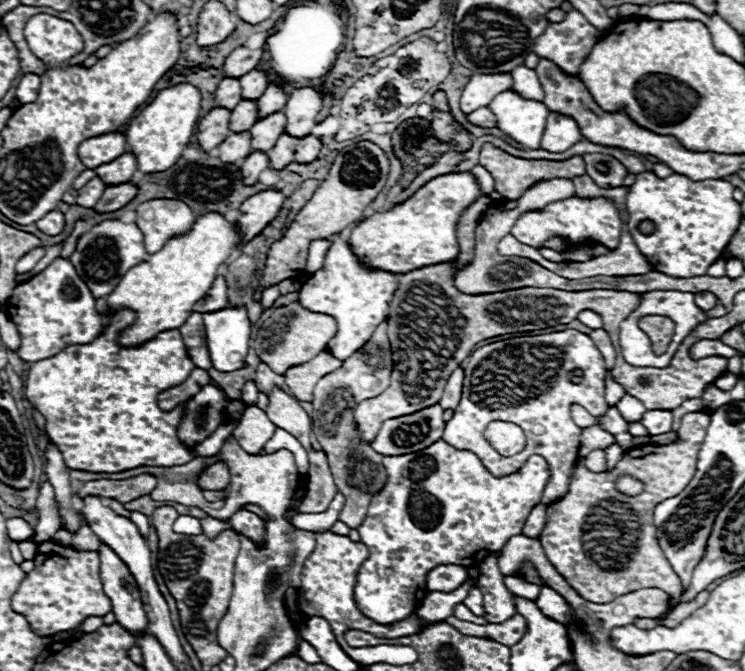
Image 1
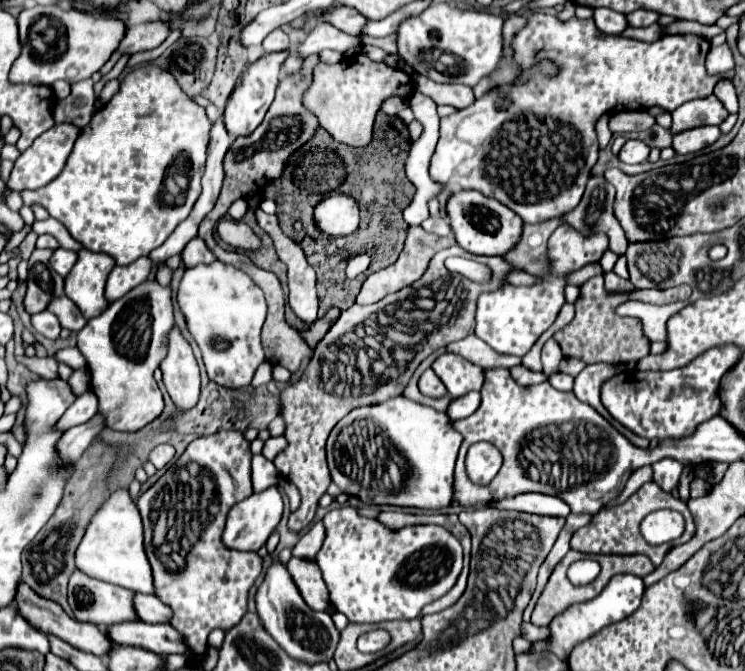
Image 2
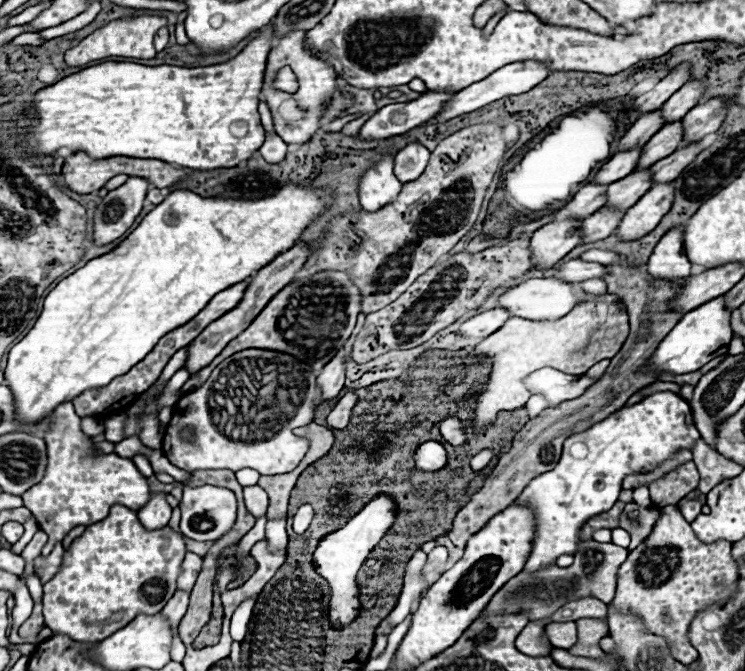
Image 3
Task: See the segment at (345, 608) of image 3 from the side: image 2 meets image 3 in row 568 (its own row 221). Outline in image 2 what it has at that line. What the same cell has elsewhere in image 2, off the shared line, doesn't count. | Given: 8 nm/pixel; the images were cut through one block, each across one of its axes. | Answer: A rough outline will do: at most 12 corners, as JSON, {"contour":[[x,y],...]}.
{"contour":[[336,194],[314,210],[316,226],[330,236],[358,228],[358,204]]}

